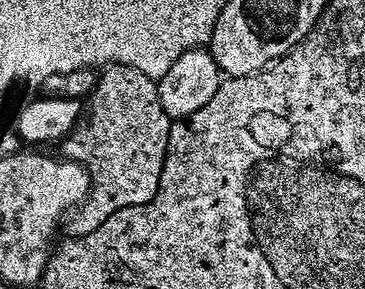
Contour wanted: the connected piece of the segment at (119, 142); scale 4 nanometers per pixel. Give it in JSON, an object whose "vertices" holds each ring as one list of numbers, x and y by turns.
{"vertices":[[109,65,99,74,86,101,86,110,92,115,92,133,88,133,88,137,92,137,92,153,96,153,96,157,100,157,100,153,108,157,108,165,96,165,96,172,90,176,92,180,100,177,100,182,95,184,99,196,108,193,108,198,116,197,116,201,120,201,121,209,128,205,150,203,160,191,160,177,164,174,164,160,172,135,172,121,162,107,156,86,157,82,142,75,142,71,131,69,128,65]]}

